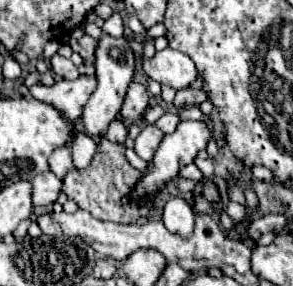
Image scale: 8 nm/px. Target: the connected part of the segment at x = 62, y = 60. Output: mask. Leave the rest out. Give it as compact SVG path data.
M54 55L50 59L50 65L52 65L52 71L64 79L78 79L80 73L78 73L78 67L66 59L66 57L60 57L60 55Z

